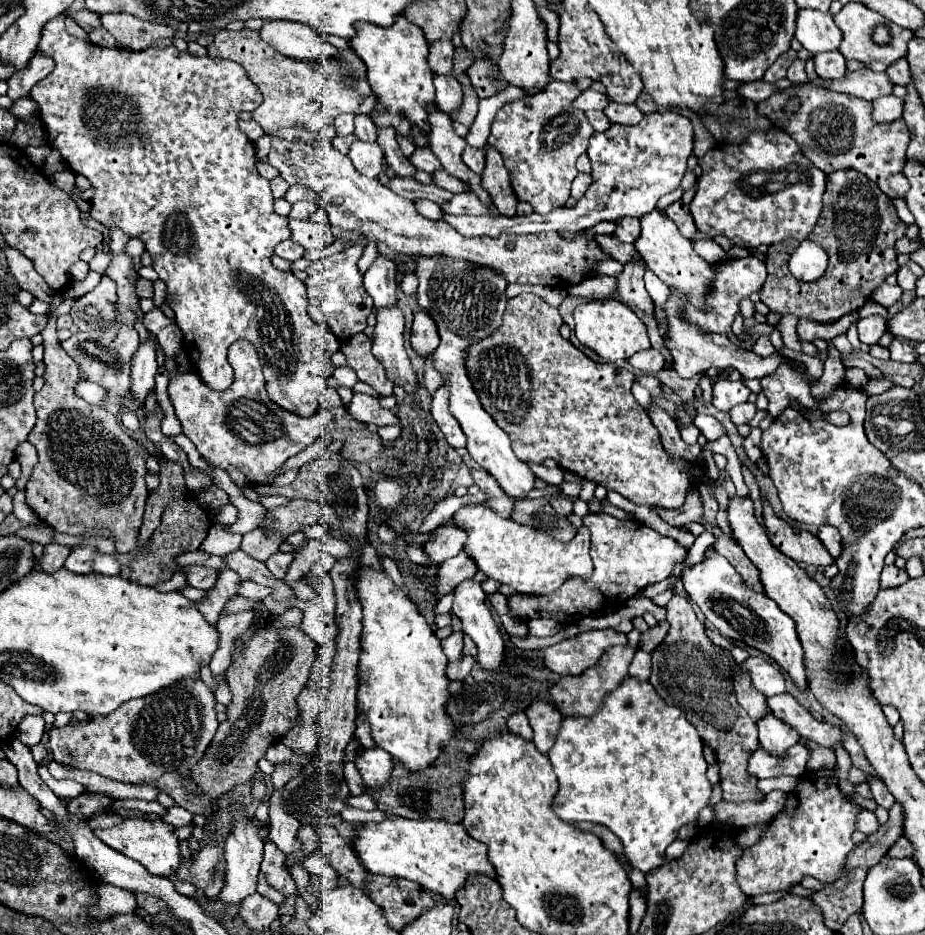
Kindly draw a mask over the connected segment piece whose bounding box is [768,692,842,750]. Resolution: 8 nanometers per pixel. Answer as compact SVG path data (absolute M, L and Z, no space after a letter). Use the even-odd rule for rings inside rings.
M788 692L768 698L768 706L776 718L792 726L802 738L812 740L820 746L834 750L834 746L842 744L840 726L828 724L824 720L816 720L804 706L800 706Z

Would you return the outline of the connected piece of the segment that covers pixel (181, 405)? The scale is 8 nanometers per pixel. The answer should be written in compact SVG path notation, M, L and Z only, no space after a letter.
M240 340L232 344L228 358L236 374L232 386L226 390L210 390L196 372L176 372L172 358L166 356L170 400L178 420L182 422L182 432L196 444L200 456L226 470L238 488L274 484L276 472L284 462L310 446L332 422L332 414L328 410L320 410L312 418L300 418L274 404L264 390L262 366L250 342Z

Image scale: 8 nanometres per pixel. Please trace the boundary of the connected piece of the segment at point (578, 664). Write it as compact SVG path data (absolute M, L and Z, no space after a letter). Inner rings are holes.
M604 628L604 630L590 630L582 632L574 638L562 640L550 648L544 650L544 664L560 674L582 674L586 668L596 666L600 662L600 656L610 648L610 646L628 646L628 638L622 632L616 632L614 628Z

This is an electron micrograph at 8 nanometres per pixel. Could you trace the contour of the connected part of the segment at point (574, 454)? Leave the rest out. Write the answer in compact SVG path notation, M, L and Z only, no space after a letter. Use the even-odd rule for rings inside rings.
M520 294L516 298L510 298L508 300L508 306L506 306L506 312L504 312L504 320L502 324L498 326L498 330L484 338L482 342L476 342L472 344L468 350L466 350L466 372L472 380L472 386L474 386L474 392L478 394L484 410L496 420L496 424L508 432L508 436L512 438L512 450L516 452L516 456L524 462L534 462L534 464L542 464L546 458L552 458L558 462L558 466L566 472L572 472L584 480L590 480L594 484L600 484L604 486L606 490L614 490L618 494L622 494L624 498L632 500L634 504L642 504L642 506L664 506L664 508L680 508L684 502L686 502L686 494L690 492L690 486L696 486L702 478L704 478L704 468L702 464L698 464L696 460L674 460L666 454L664 446L662 446L662 440L660 440L660 434L656 430L656 426L652 424L652 420L648 418L648 414L644 412L644 408L634 400L630 388L632 388L632 372L628 372L626 368L618 368L614 364L602 364L602 362L594 362L590 360L584 352L580 352L576 346L572 346L572 342L564 340L560 336L560 326L564 324L558 308L546 304L542 298L538 298L536 294Z

